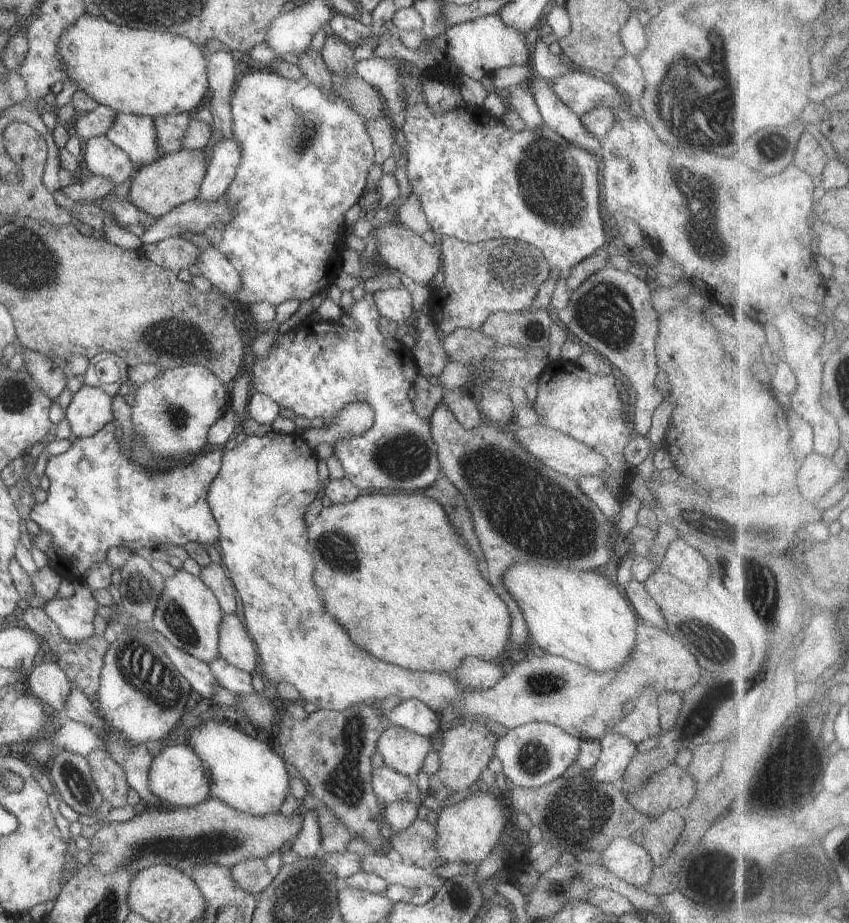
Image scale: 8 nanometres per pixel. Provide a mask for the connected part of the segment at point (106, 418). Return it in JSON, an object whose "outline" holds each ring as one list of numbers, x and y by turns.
{"outline":[[83,383,65,409,71,432,77,437,95,435,106,423,114,421,111,404,112,396,107,391]]}

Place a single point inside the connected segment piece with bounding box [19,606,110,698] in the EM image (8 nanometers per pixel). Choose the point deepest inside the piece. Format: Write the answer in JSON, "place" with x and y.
{"place":[82,662]}

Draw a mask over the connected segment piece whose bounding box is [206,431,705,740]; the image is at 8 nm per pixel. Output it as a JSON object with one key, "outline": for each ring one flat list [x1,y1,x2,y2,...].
{"outline":[[272,431,262,437,246,437,232,450,223,451,220,470,209,486,206,497,219,526,217,548,221,554,221,564,227,569,227,575,240,596,245,629,262,658,259,672,266,678,266,683,270,682,276,686,280,682,288,682,295,686,301,698,300,702,311,702,319,709,340,712,361,702,374,704,376,699,401,696,402,700,418,699,425,702,436,714,446,707,454,707,462,720,480,716,480,720,489,718,510,729,538,721,556,725,582,740,600,740,610,734,610,728,624,718,624,702,636,699,643,689,650,687,659,694,663,691,682,694,705,678,705,672,700,668,699,662,680,640,674,638,670,632,647,625,642,620,637,622,637,639,633,651,626,664,619,666,618,670,594,672,559,655,547,654,532,658,522,656,506,676,486,690,464,689,452,673,411,671,372,658,368,652,360,650,348,638,348,634,344,634,336,620,324,610,312,582,314,560,306,550,308,536,302,516,307,512,306,506,316,499,316,494,323,484,317,464,316,451,301,436]]}

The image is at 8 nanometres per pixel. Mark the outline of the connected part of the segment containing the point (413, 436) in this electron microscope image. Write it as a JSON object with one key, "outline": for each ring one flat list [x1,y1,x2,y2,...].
{"outline":[[375,293,372,295,365,294,360,302,355,302,354,300,353,306,350,308,348,315,359,323,360,328,356,331,351,331,340,323,338,324,336,322,330,321,320,321,315,323,304,321,298,326,299,329,290,329,288,332,286,332,286,334,284,334,284,336,280,338,280,340,278,340,278,344,276,344,276,346,272,345,268,354,268,358,258,359,253,356,252,364,249,365,249,367,252,369,251,382,254,383,254,390,256,390,256,392,267,394,274,402,277,402,280,407,292,410,294,414,305,416,311,420,314,417,323,416,325,423,327,423,331,418,334,418,340,412,340,409,343,406,346,406,348,403,355,403,356,401,367,402,370,404,370,406,372,406,375,414,372,428,360,436,348,440,344,439,338,441,333,446,333,454,336,455,339,458,339,461,342,463,346,478,348,478,348,480,354,486,357,486,360,490,368,490,368,488,370,488,370,490,386,490,386,488,390,488,390,490,424,490,424,488,432,486,432,484,438,480,438,474,440,474,441,468,439,465,437,444,433,441,430,432,429,420,420,418,419,415,413,411,412,401,408,397,408,390,410,390,410,387,412,388,414,379,419,373,417,364,414,360,413,354,411,353,411,349,404,348,395,340,386,338,380,332,377,322,381,315,379,314,376,303,373,301,374,295]]}

